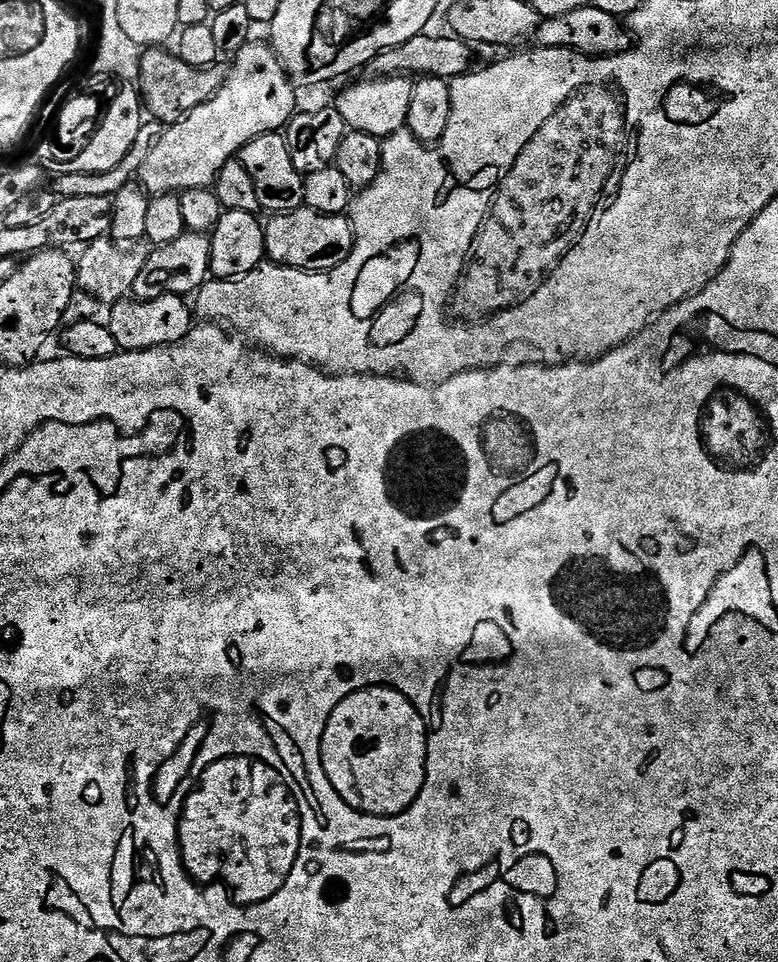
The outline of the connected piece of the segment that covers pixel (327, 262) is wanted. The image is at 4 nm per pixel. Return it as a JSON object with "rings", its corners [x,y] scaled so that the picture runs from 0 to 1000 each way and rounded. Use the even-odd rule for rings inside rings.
{"rings":[[[392,214],[377,220],[351,223],[346,229],[350,230],[339,233],[339,261],[343,269],[351,270],[360,279],[423,283],[440,277],[440,272],[450,268],[458,254],[451,228],[442,222],[425,225]]]}

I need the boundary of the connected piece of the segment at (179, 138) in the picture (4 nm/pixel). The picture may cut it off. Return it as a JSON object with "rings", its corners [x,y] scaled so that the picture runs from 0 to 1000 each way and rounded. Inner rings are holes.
{"rings":[[[320,44],[310,54],[302,55],[299,62],[303,63],[296,67],[293,81],[275,102],[244,114],[244,119],[235,121],[228,129],[212,132],[198,156],[193,156],[188,168],[180,175],[177,187],[192,205],[230,202],[251,195],[272,195],[293,166],[307,163],[308,157],[321,147],[333,141],[341,141],[343,137],[360,137],[375,124],[383,112],[382,93],[370,82],[370,75],[356,60],[353,52],[343,45],[329,45]]]}

